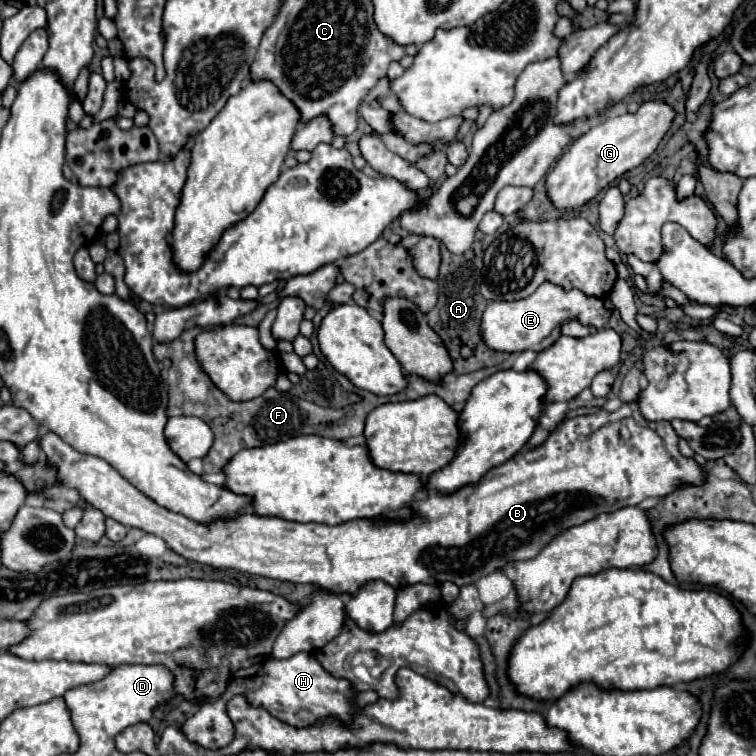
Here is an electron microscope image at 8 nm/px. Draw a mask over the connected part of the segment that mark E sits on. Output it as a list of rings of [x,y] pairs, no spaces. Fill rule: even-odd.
[[[544,282],[532,296],[514,302],[488,302],[482,320],[480,334],[484,344],[496,352],[542,352],[554,344],[560,336],[560,326],[568,320],[578,320],[582,324],[604,328],[608,324],[610,310],[604,308],[600,298],[584,296],[580,290],[564,290],[556,284]]]

